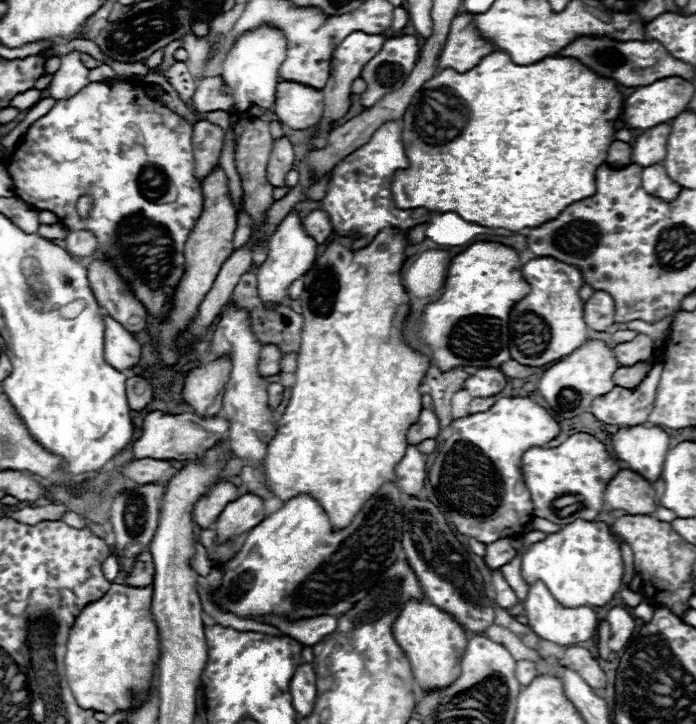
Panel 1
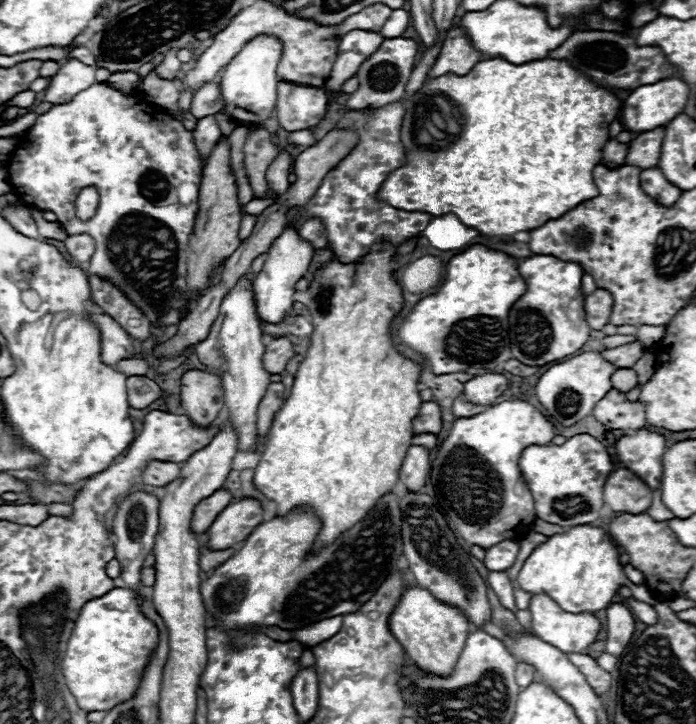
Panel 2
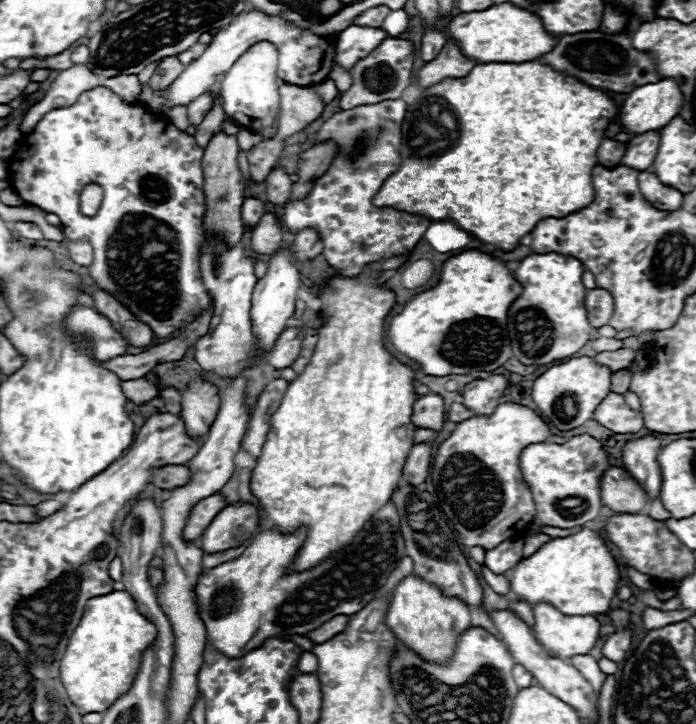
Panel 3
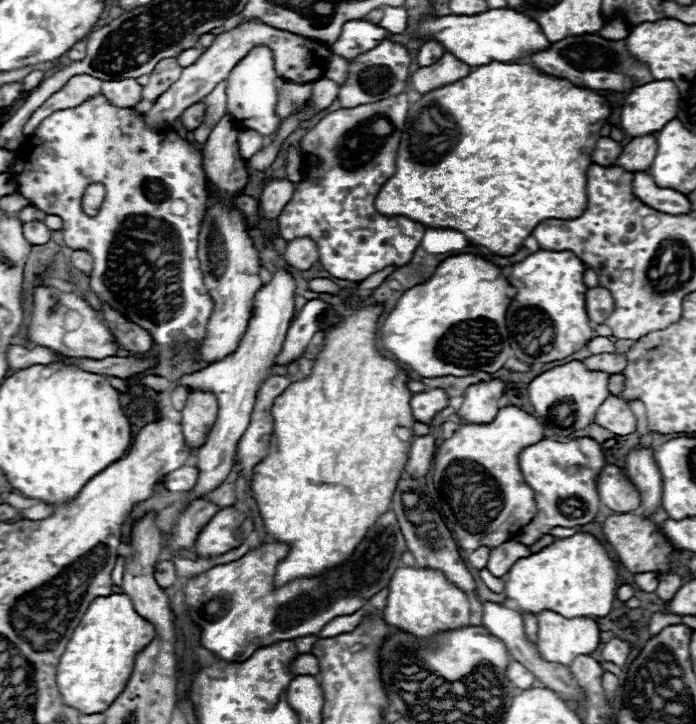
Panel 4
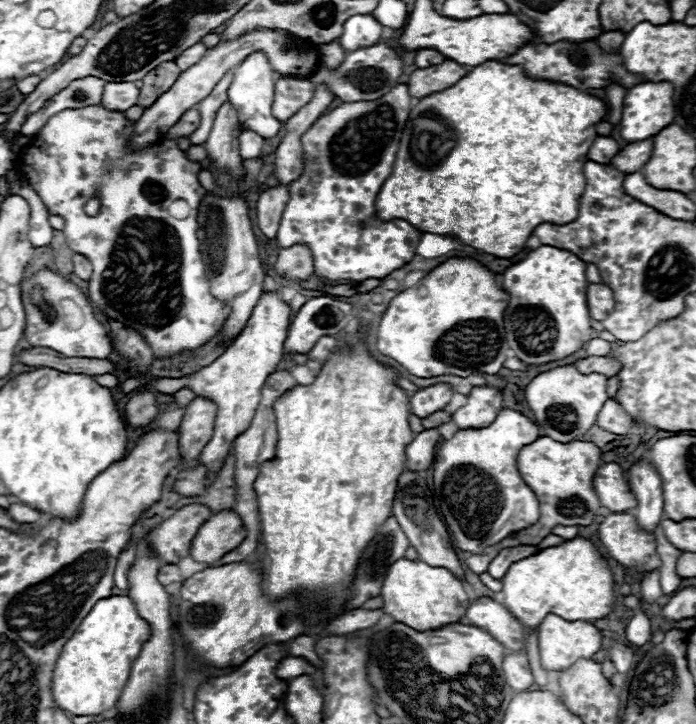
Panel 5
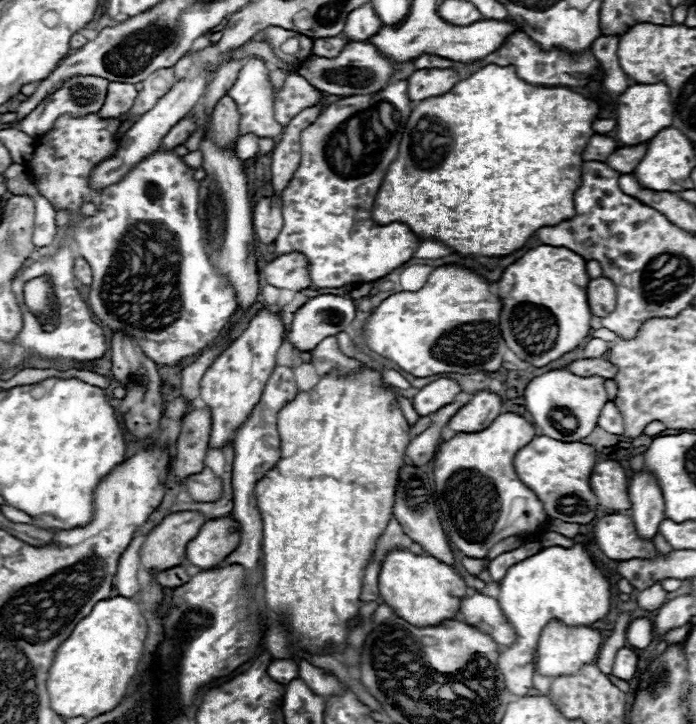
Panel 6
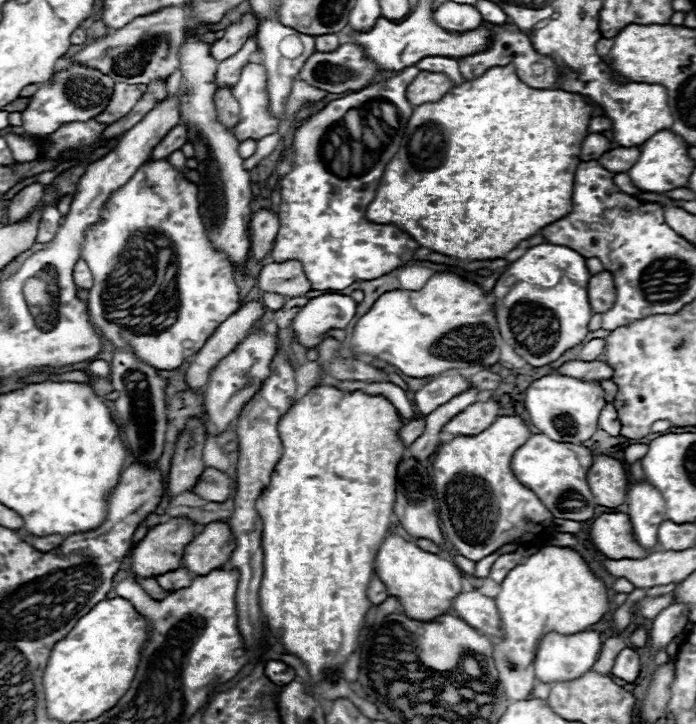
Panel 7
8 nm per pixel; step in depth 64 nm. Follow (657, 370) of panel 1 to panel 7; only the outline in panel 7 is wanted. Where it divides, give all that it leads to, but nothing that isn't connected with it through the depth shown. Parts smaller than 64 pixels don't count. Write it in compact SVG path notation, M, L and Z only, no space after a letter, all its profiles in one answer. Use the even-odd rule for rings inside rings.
M606 404L606 408L602 410L602 416L600 416L600 420L598 420L598 426L604 430L604 432L608 432L610 436L620 436L620 430L622 430L622 422L620 422L620 418L618 418L618 412L616 412L616 408L614 408L614 404Z

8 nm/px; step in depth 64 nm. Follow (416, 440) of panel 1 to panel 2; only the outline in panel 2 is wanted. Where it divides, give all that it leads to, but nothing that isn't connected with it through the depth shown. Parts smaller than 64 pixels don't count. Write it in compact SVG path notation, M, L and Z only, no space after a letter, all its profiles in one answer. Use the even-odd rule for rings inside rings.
M422 402L420 414L414 418L414 434L438 434L442 428L442 416L438 404L432 402Z

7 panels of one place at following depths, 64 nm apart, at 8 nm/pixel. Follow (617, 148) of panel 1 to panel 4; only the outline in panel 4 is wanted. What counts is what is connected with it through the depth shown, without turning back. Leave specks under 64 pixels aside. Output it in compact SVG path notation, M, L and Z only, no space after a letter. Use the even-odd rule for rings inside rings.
M600 138L594 152L592 152L592 160L602 166L614 166L620 154L622 154L620 142L616 142L612 138Z

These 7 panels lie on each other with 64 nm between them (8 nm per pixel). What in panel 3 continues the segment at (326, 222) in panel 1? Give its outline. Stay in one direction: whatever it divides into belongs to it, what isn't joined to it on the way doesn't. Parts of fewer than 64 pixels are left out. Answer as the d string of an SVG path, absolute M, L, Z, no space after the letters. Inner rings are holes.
M304 228L294 236L294 252L300 262L306 262L322 252L322 240L314 228Z

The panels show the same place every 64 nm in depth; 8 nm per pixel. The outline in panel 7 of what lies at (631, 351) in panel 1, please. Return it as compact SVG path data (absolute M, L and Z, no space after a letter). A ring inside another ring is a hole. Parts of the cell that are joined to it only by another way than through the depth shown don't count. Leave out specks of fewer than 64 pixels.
M572 360L558 368L560 374L578 378L578 380L610 380L614 376L614 370L600 360L584 362L584 360Z

